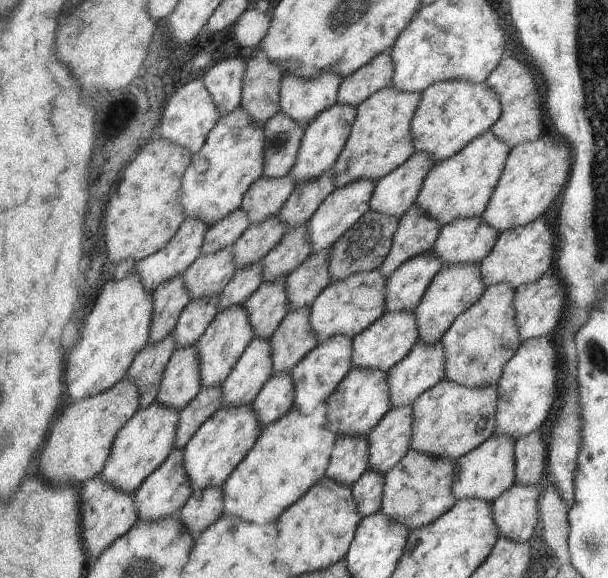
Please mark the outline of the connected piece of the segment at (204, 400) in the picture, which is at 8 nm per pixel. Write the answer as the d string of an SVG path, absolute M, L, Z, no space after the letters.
M221 386L202 387L189 406L179 413L178 432L174 449L184 449L197 429L221 408Z

